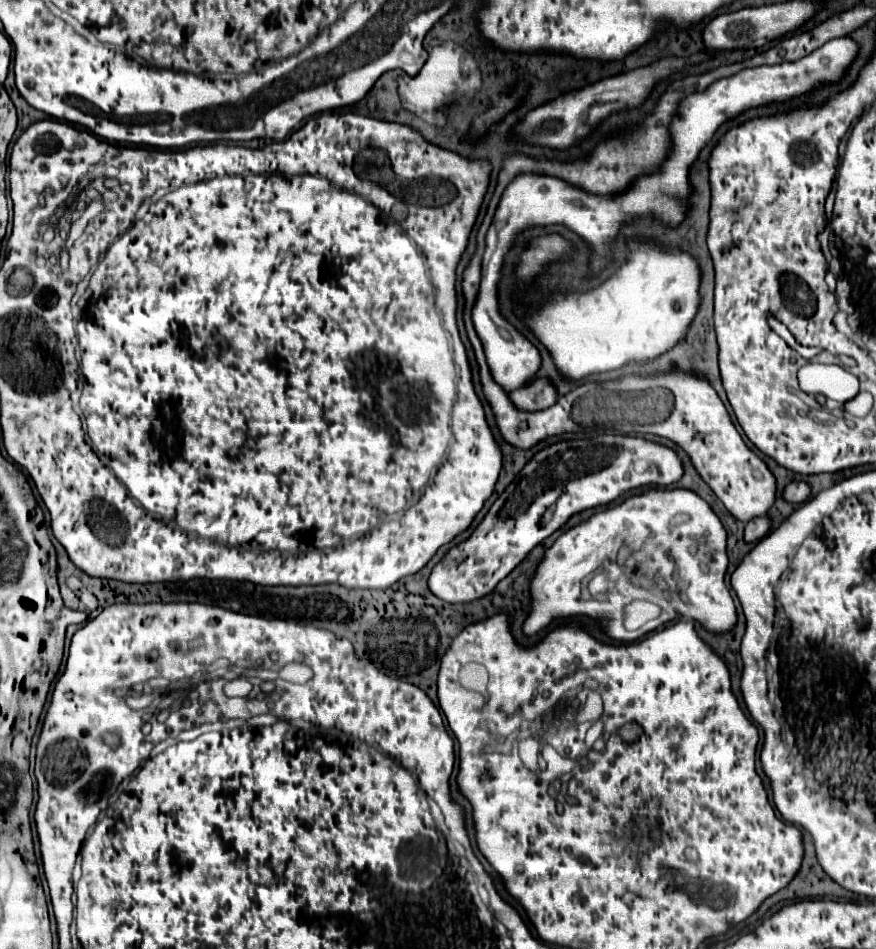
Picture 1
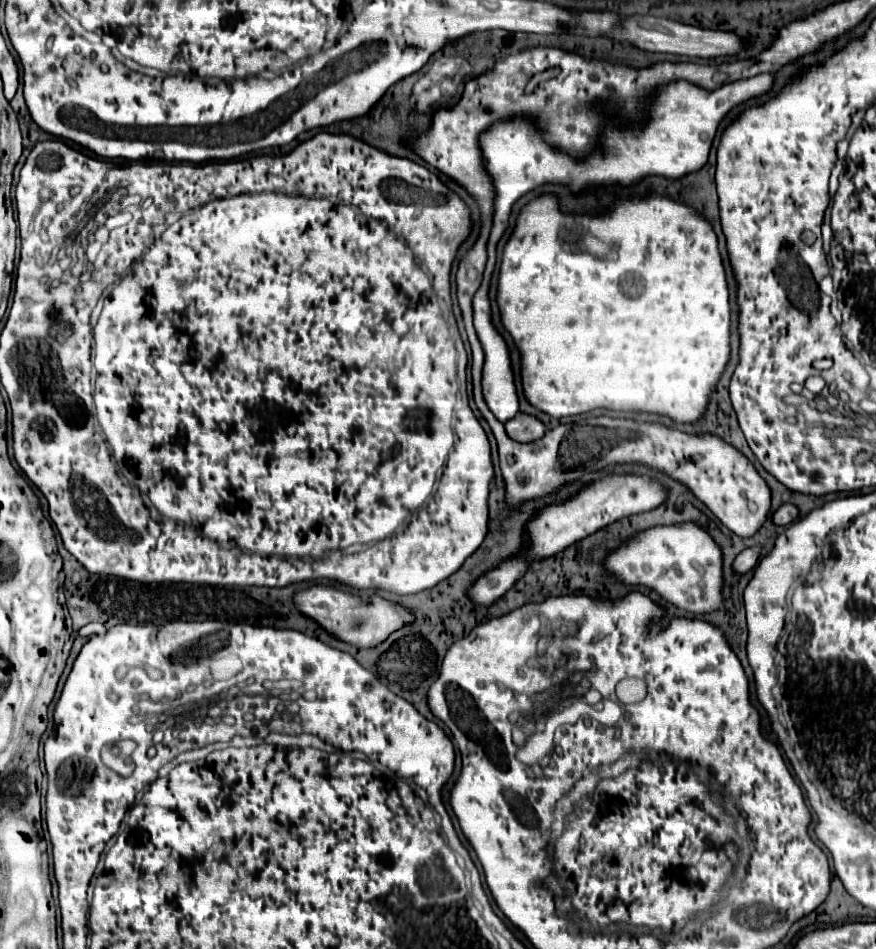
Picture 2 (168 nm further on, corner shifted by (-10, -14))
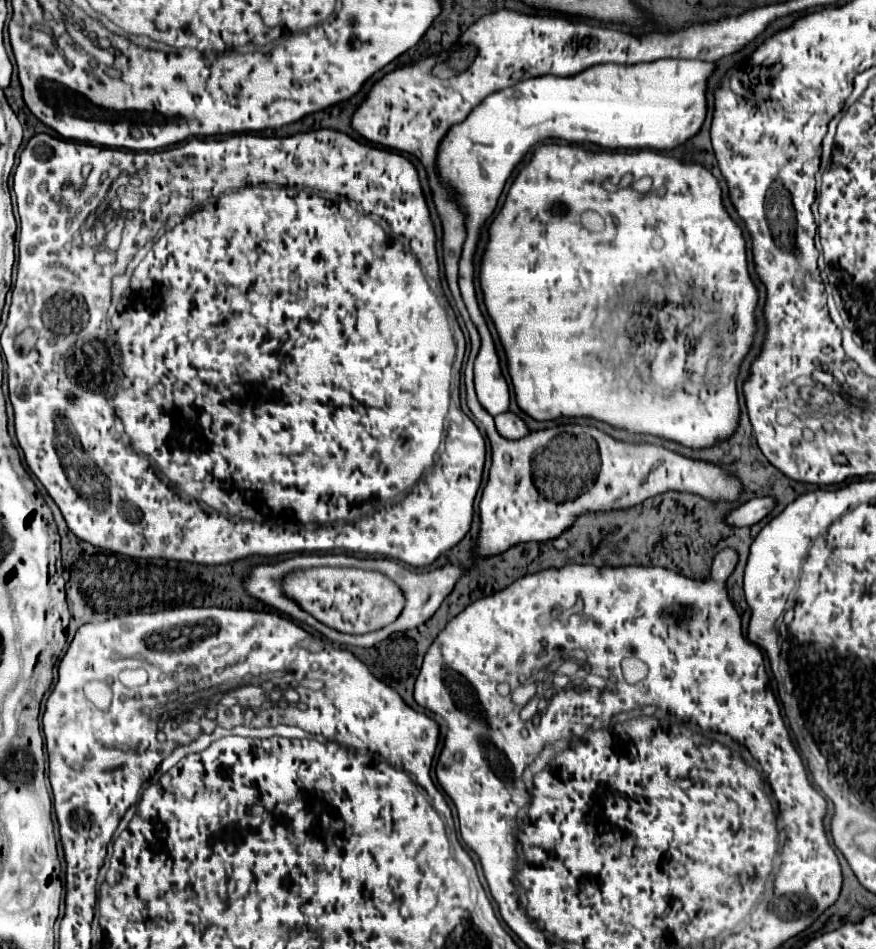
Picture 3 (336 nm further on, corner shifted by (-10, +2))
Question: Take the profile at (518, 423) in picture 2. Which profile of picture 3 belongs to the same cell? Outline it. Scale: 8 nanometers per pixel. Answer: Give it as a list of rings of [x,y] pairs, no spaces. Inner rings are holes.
[[[502,412],[502,414],[498,414],[496,418],[496,428],[498,428],[498,432],[502,434],[502,436],[506,436],[508,440],[518,440],[518,438],[522,438],[522,436],[526,436],[530,430],[528,430],[528,424],[518,416],[518,414],[514,414],[514,412]]]

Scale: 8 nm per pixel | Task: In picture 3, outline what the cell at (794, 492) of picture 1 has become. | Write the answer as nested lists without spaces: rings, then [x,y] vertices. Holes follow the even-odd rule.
[[[774,496],[752,498],[746,504],[742,504],[740,508],[732,510],[726,520],[732,526],[752,526],[752,524],[760,522],[764,516],[768,516],[774,508],[776,508],[776,498]]]

